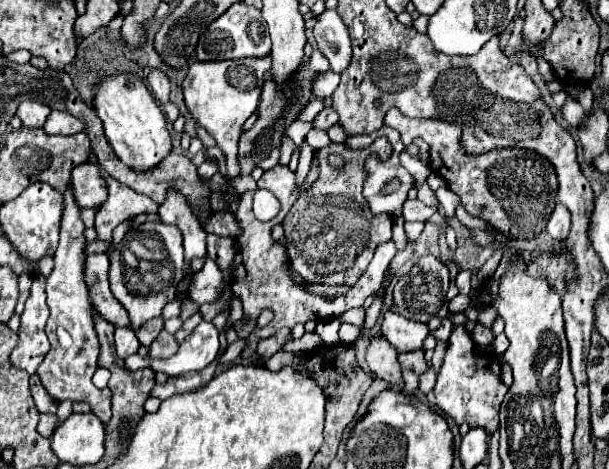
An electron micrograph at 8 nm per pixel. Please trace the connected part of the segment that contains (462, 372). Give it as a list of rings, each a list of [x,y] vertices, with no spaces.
[[[454,326],[442,370],[434,386],[438,408],[452,416],[456,424],[468,422],[472,428],[482,426],[492,434],[498,428],[498,408],[506,392],[508,386],[500,380],[500,362],[490,354],[482,354],[480,350],[476,350],[464,326]]]

